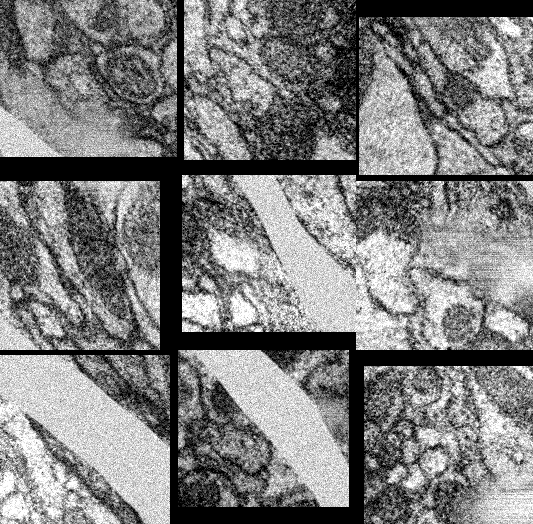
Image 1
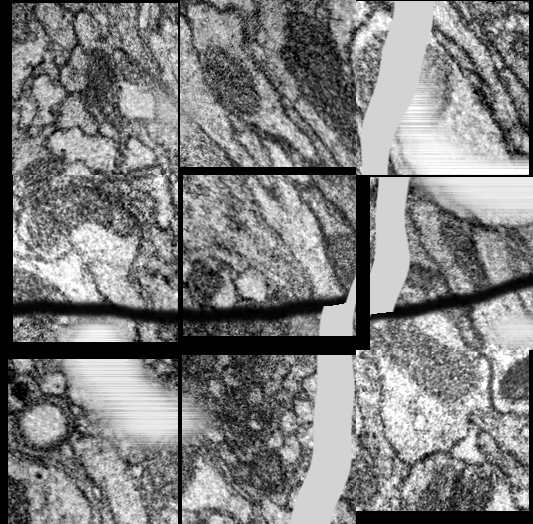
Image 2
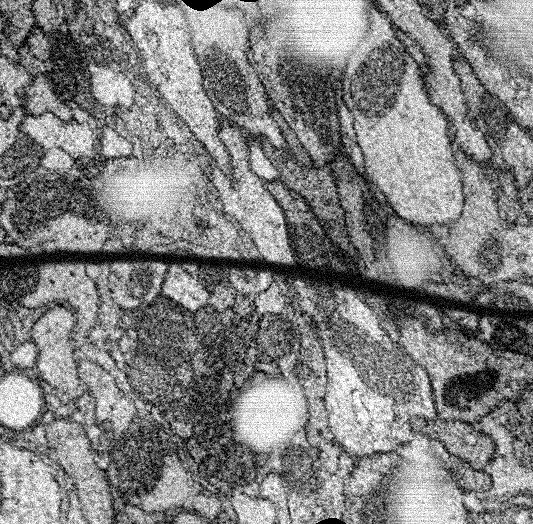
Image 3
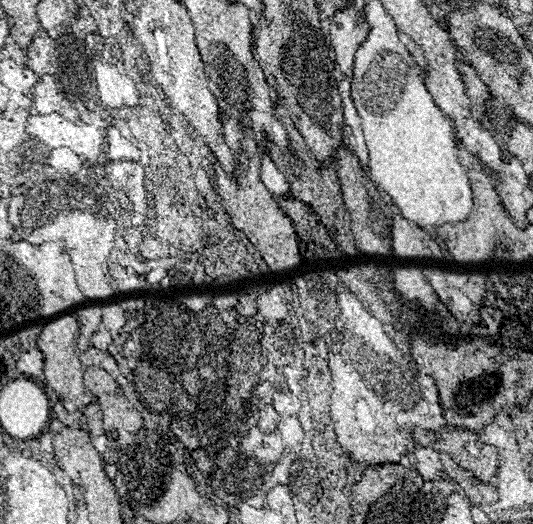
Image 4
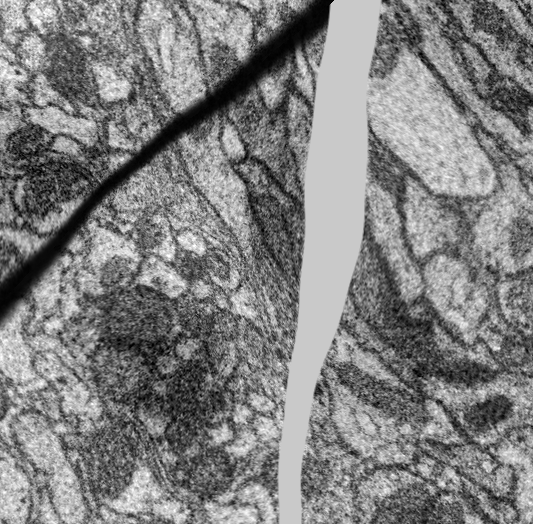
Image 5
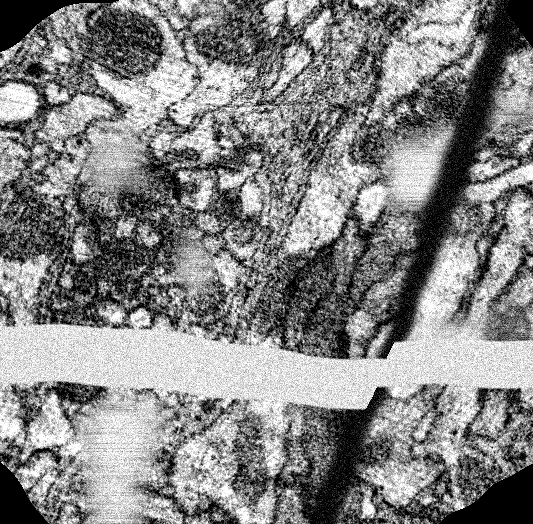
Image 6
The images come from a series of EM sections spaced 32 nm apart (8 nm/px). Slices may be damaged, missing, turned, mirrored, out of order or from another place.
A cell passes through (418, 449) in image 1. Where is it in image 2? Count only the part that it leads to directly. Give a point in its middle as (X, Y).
(289, 424)

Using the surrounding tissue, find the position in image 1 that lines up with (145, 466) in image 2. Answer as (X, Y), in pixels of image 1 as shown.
(257, 133)

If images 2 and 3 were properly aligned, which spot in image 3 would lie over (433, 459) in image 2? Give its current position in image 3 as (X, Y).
(382, 459)

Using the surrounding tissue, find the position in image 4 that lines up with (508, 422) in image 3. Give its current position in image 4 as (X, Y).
(514, 432)

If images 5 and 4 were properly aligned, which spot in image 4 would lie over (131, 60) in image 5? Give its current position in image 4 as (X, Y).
(130, 57)

